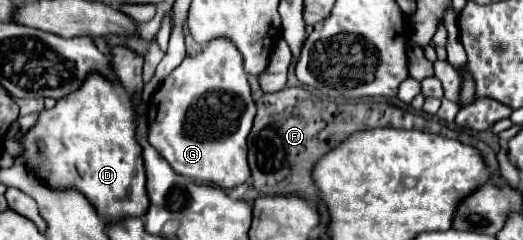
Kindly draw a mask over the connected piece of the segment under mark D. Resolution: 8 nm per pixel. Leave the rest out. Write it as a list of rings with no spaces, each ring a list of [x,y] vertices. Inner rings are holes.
[[[125,46],[111,48],[111,68],[115,80],[107,80],[99,72],[91,72],[77,92],[67,94],[63,100],[57,100],[53,110],[43,110],[39,114],[37,126],[19,136],[17,140],[25,146],[23,160],[43,178],[49,186],[55,188],[77,188],[95,210],[109,222],[123,216],[143,216],[147,212],[147,192],[145,192],[145,166],[143,166],[143,148],[137,142],[137,112],[133,98],[143,86],[143,56]]]

